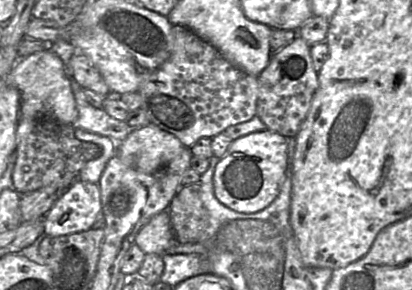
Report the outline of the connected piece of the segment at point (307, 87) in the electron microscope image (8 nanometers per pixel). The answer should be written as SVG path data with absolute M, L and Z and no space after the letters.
M297 36L288 46L272 54L268 66L258 76L257 116L266 125L286 138L295 137L311 107L319 83L310 55L311 46Z

